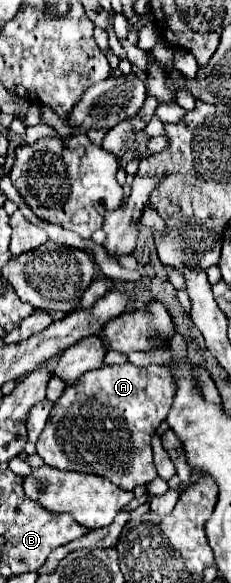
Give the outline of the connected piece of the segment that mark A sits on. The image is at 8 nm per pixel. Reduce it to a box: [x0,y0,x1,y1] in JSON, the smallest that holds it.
[37,363,175,491]

